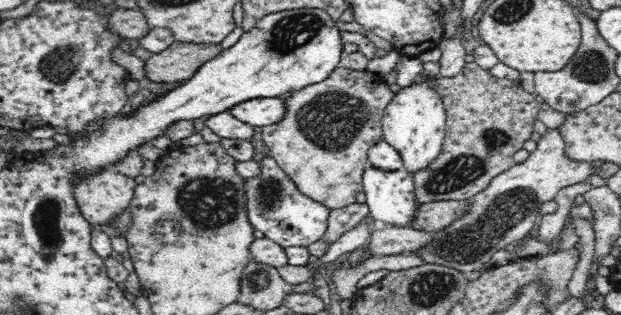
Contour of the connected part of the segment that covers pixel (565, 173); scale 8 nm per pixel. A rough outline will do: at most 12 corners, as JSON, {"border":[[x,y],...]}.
{"border":[[557,129],[405,254],[473,276],[585,181]]}

